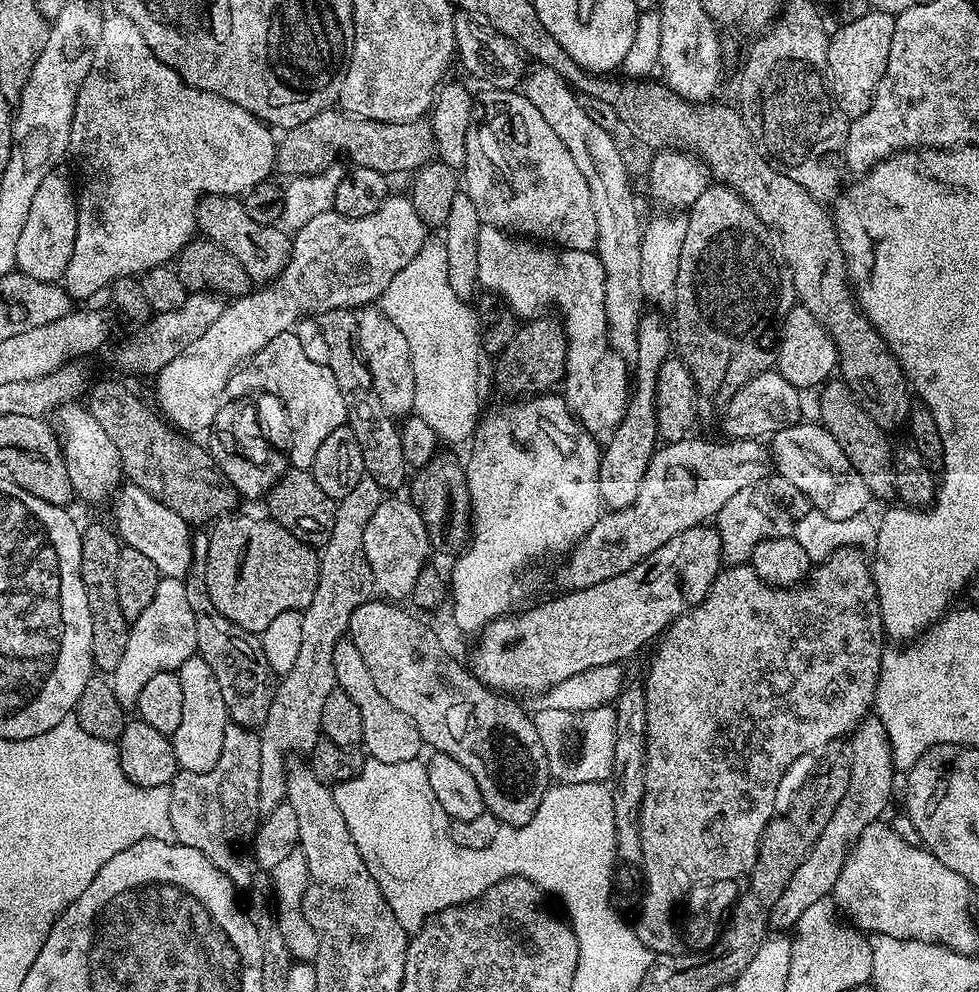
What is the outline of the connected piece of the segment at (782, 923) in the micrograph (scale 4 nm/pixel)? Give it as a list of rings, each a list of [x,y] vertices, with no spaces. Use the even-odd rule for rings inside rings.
[[[874,714],[865,716],[864,720],[852,731],[847,741],[850,758],[850,786],[846,786],[846,794],[842,794],[842,802],[838,802],[838,810],[830,814],[830,822],[826,822],[826,830],[812,844],[812,848],[802,858],[802,862],[782,890],[778,900],[774,902],[774,910],[770,921],[776,930],[791,929],[802,918],[802,914],[810,906],[810,902],[818,902],[831,897],[832,887],[838,882],[838,874],[848,857],[848,850],[860,837],[866,826],[877,823],[888,804],[892,794],[892,751],[888,745],[882,722]]]

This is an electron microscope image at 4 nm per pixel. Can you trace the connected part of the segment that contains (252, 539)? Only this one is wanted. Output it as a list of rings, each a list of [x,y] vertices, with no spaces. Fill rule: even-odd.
[[[236,515],[221,516],[211,525],[212,532],[207,533],[206,590],[210,594],[210,602],[214,602],[216,609],[226,614],[230,622],[242,626],[242,630],[259,634],[266,630],[266,626],[270,626],[273,618],[278,618],[278,614],[302,613],[304,608],[310,606],[318,587],[320,558],[317,549],[275,520],[251,520],[248,516]]]

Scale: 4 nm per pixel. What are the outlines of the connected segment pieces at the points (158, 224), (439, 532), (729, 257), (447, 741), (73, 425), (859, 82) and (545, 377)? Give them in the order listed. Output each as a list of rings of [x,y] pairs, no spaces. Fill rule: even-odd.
[[[112,14],[104,21],[104,29],[98,38],[98,46],[94,54],[94,62],[90,66],[90,74],[86,74],[86,82],[78,90],[78,102],[74,106],[74,122],[70,130],[70,149],[71,155],[80,159],[80,172],[84,175],[84,185],[78,188],[79,208],[77,210],[78,226],[84,228],[84,220],[88,220],[88,232],[84,236],[108,236],[108,244],[112,244],[112,268],[108,268],[108,260],[100,260],[96,264],[96,248],[88,248],[84,252],[84,260],[74,260],[70,258],[69,264],[65,268],[62,277],[63,287],[67,288],[69,296],[73,301],[88,300],[95,292],[107,289],[118,278],[123,276],[136,276],[149,272],[151,268],[158,268],[175,261],[180,255],[180,251],[187,246],[189,238],[197,235],[196,231],[196,207],[203,196],[235,196],[239,197],[252,189],[256,184],[265,183],[269,179],[268,175],[273,175],[276,167],[276,150],[278,147],[277,137],[269,125],[263,124],[254,114],[242,110],[234,102],[230,102],[221,96],[212,96],[212,116],[208,113],[209,97],[204,94],[198,94],[196,89],[185,84],[183,78],[175,72],[170,66],[166,66],[160,59],[153,54],[150,46],[146,46],[146,38],[142,38],[142,30],[130,22],[130,18],[119,14]]]
[[[437,451],[436,455],[430,458],[430,462],[426,462],[426,466],[415,469],[410,480],[412,505],[422,514],[422,522],[426,522],[428,540],[437,553],[459,553],[469,543],[473,522],[472,499],[466,482],[464,464],[456,461],[456,456],[452,452],[455,451]]]
[[[712,182],[706,190],[702,190],[702,194],[698,194],[698,198],[687,209],[686,219],[686,238],[682,238],[682,254],[678,254],[678,282],[676,283],[676,299],[671,305],[670,311],[676,319],[676,328],[674,324],[674,348],[678,353],[679,359],[690,370],[690,374],[696,383],[696,395],[701,401],[713,400],[717,406],[723,406],[728,403],[736,391],[739,390],[746,382],[750,382],[750,378],[754,378],[758,374],[769,371],[776,362],[776,346],[780,334],[780,325],[782,318],[792,305],[797,303],[796,291],[794,290],[794,282],[790,270],[784,264],[784,256],[780,253],[777,241],[774,239],[772,229],[765,226],[762,218],[758,218],[758,214],[754,214],[754,210],[750,210],[750,206],[742,197],[728,187],[723,182]]]
[[[373,598],[350,614],[347,639],[358,646],[358,654],[362,654],[366,670],[370,670],[370,678],[374,678],[374,686],[378,686],[378,694],[382,694],[382,698],[386,698],[394,710],[402,710],[402,714],[414,722],[421,741],[427,747],[429,744],[433,753],[454,758],[458,766],[466,769],[482,794],[485,809],[493,812],[501,825],[517,828],[530,822],[550,783],[548,755],[542,746],[537,721],[532,721],[535,719],[517,703],[511,704],[508,701],[511,699],[503,698],[487,688],[465,665],[463,668],[448,653],[447,646],[430,625],[423,624],[418,617],[411,616],[400,607],[404,606],[384,598]]]
[[[73,402],[57,408],[51,413],[50,423],[55,428],[56,435],[60,437],[60,447],[64,450],[66,462],[66,474],[72,483],[73,493],[79,499],[81,496],[84,500],[106,499],[107,501],[117,491],[122,480],[118,446],[110,442],[106,430],[98,426],[97,420],[88,413],[83,403]]]
[[[870,10],[862,14],[862,18],[854,18],[854,22],[841,23],[840,29],[831,33],[826,75],[830,81],[832,99],[844,116],[861,116],[872,105],[878,82],[882,82],[882,74],[886,74],[886,62],[890,58],[890,42],[894,38],[895,25],[896,17]]]
[[[532,318],[517,327],[510,346],[501,356],[495,357],[496,388],[508,398],[531,398],[547,393],[561,383],[564,375],[564,359],[568,349],[568,337],[564,335],[563,323],[555,319]]]

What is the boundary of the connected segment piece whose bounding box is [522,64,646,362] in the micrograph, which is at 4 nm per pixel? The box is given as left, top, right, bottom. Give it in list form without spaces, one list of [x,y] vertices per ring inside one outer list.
[[[536,64],[529,67],[524,73],[522,81],[522,94],[534,107],[546,118],[546,123],[554,134],[562,141],[562,146],[570,150],[570,158],[574,158],[578,165],[578,171],[582,178],[586,178],[586,186],[590,186],[590,202],[594,206],[594,218],[598,222],[598,238],[596,239],[595,253],[599,256],[604,273],[606,274],[606,322],[608,323],[608,341],[612,343],[612,349],[623,356],[625,361],[632,362],[636,358],[636,343],[638,342],[638,326],[640,318],[646,308],[644,291],[642,290],[642,219],[636,213],[636,196],[632,193],[632,180],[628,177],[628,164],[616,145],[616,136],[613,133],[602,130],[602,126],[594,123],[586,110],[580,105],[580,96],[576,95],[571,85],[550,66]]]

